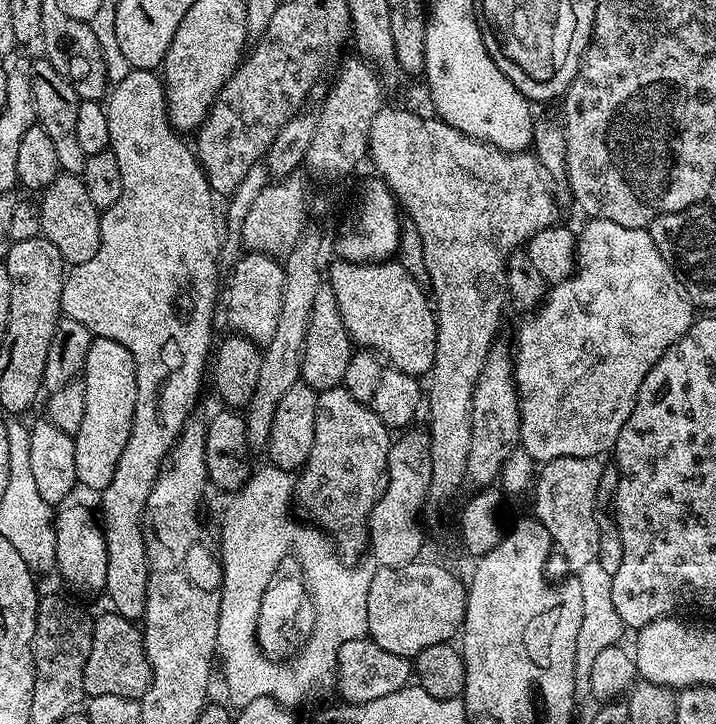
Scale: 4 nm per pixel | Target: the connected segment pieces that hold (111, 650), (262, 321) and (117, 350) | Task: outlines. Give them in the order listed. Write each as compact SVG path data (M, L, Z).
M105 612L105 616L95 617L92 626L93 642L85 660L85 693L89 697L118 694L118 698L139 700L152 685L152 667L144 652L143 631L133 621L122 618L117 612Z
M248 252L241 255L240 259L231 265L232 281L226 284L226 296L228 292L228 324L233 333L238 336L244 336L247 340L253 340L255 344L265 346L270 342L270 338L274 338L274 329L278 327L278 313L282 310L282 286L284 285L284 265L279 259L267 256L261 252Z
M98 336L92 341L90 354L86 354L82 379L86 390L86 415L74 434L74 466L77 481L101 493L110 486L114 470L118 470L118 458L122 458L122 450L126 450L126 441L130 438L138 398L136 363L122 342Z

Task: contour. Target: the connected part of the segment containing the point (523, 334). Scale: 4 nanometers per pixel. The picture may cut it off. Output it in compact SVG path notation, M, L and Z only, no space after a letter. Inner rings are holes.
M589 219L584 229L579 229L576 238L576 266L571 276L557 280L547 289L546 295L538 307L520 324L516 332L516 348L514 344L514 375L516 377L516 393L520 399L520 443L519 447L530 454L533 462L543 462L554 458L574 456L603 457L603 452L611 453L616 447L616 439L626 426L626 418L636 405L636 395L650 370L662 358L662 354L679 336L686 334L694 319L694 305L686 294L682 282L678 282L675 267L662 254L658 254L658 246L654 246L654 238L650 238L647 228L631 228L618 226L618 222Z

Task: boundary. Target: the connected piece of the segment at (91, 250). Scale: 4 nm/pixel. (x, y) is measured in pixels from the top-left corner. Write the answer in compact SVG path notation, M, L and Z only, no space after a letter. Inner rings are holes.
M61 172L59 176L54 178L54 182L50 182L48 188L43 189L41 196L44 197L39 197L38 203L42 214L42 234L44 237L50 242L54 242L54 246L58 246L58 254L64 259L65 265L90 262L90 258L94 258L94 254L98 254L102 212L101 209L94 206L94 202L90 202L90 194L86 194L86 186L81 182L79 175Z

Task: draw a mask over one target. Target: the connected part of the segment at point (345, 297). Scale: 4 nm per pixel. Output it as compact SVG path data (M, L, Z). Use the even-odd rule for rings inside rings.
M339 258L333 261L326 268L326 283L334 290L334 298L338 298L338 314L342 314L342 322L353 345L379 354L400 372L417 378L427 377L432 370L436 349L436 314L425 285L414 279L399 262L355 264L353 260Z

